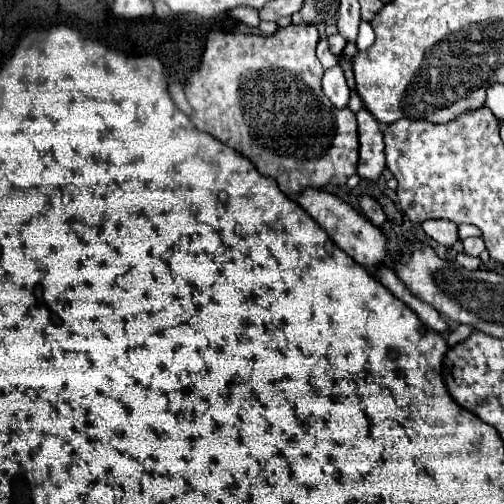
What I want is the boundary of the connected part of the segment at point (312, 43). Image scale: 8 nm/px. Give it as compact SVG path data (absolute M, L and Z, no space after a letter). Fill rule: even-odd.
M290 24L278 28L272 36L216 30L208 34L200 68L192 72L184 84L184 94L194 108L190 116L192 124L246 156L260 174L274 178L290 200L306 186L322 188L326 184L346 184L358 166L356 116L348 108L330 110L320 86L324 68L316 58L316 44L318 32L310 24Z

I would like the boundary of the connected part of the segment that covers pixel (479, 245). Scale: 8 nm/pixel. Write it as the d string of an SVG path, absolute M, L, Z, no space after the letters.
M466 238L466 240L464 240L464 252L466 252L466 254L480 256L482 250L484 250L484 240L482 240L482 238Z

